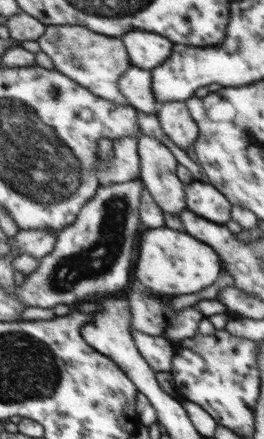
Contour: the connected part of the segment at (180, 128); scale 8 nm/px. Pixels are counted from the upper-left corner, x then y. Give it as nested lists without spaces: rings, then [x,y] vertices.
[[[167,101],[158,114],[164,133],[186,151],[198,139],[199,129],[185,101]]]

